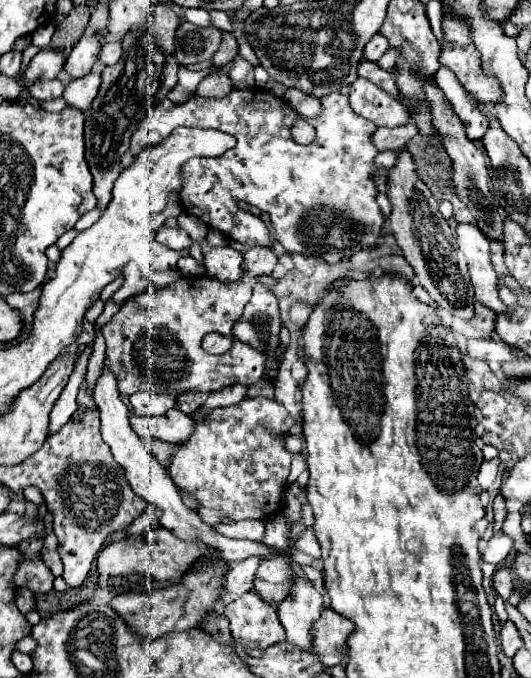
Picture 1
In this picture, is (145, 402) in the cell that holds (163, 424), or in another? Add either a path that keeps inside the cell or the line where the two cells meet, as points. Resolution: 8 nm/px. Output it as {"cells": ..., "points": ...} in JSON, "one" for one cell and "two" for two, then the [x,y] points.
{"cells":"two","points":[[131,416],[155,417],[158,415],[164,415],[166,411],[169,411],[170,409],[172,409],[172,407],[176,406]]}

